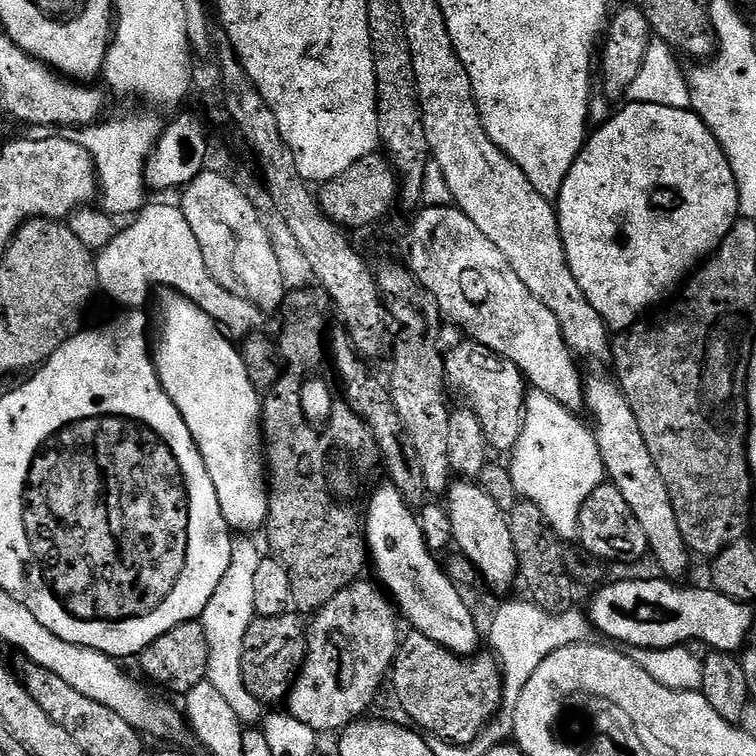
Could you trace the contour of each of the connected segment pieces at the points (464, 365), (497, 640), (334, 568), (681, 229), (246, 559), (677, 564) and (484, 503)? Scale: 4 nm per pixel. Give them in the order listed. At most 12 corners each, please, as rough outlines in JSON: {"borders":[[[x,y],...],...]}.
{"borders":[[[464,342],[444,374],[493,453],[524,425],[526,381],[494,350]],[[500,608],[486,628],[502,662],[502,704],[515,708],[530,674],[554,650],[589,639],[579,610],[539,617],[516,632]],[[328,293],[285,295],[284,369],[260,405],[268,548],[295,611],[370,564],[370,426],[300,390],[326,356]],[[628,102],[554,201],[612,330],[741,219],[698,113]],[[233,539],[230,566],[202,617],[206,679],[244,726],[265,705],[246,690],[242,642],[257,619],[260,552]],[[589,375],[607,479],[668,578],[688,568],[670,490],[619,383]],[[457,479],[446,507],[452,542],[494,591],[518,584],[505,509]]]}

